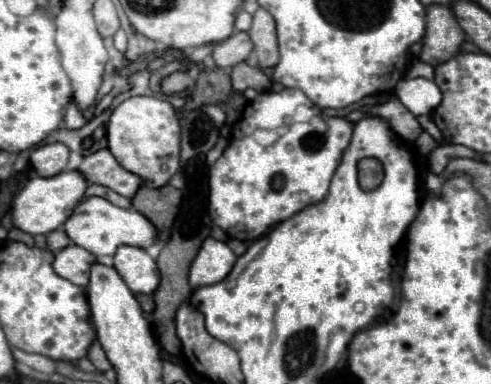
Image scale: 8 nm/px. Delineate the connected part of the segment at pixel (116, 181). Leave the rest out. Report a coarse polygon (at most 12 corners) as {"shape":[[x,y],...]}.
{"shape":[[109,148],[85,156],[79,172],[125,198],[143,180],[117,164]]}

